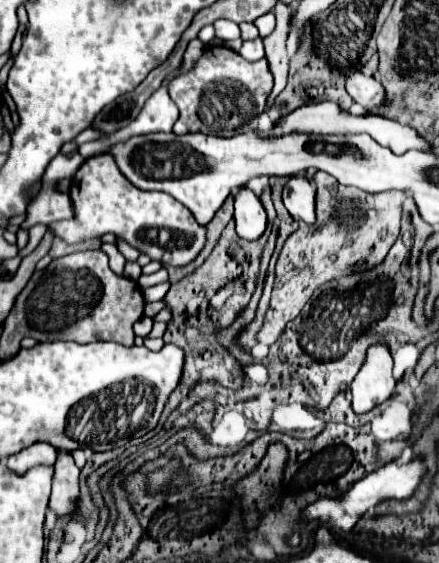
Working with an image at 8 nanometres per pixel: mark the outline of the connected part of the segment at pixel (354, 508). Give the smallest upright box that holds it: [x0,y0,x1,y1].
[305,458,423,532]

